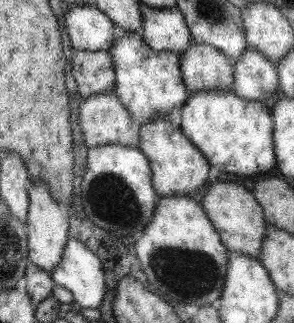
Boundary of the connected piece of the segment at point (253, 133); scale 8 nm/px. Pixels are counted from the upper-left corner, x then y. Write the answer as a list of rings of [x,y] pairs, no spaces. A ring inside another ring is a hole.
[[[196,91],[189,93],[175,120],[184,136],[201,150],[216,172],[261,177],[276,167],[274,123],[263,102],[248,101],[231,91]]]

